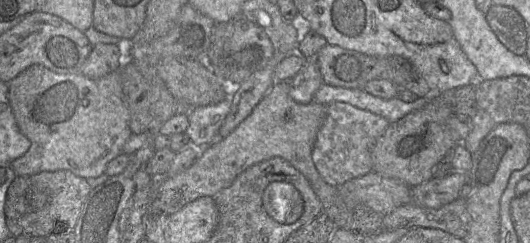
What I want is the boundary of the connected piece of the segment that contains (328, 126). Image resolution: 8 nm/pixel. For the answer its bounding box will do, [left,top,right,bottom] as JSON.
[312,102,391,187]

